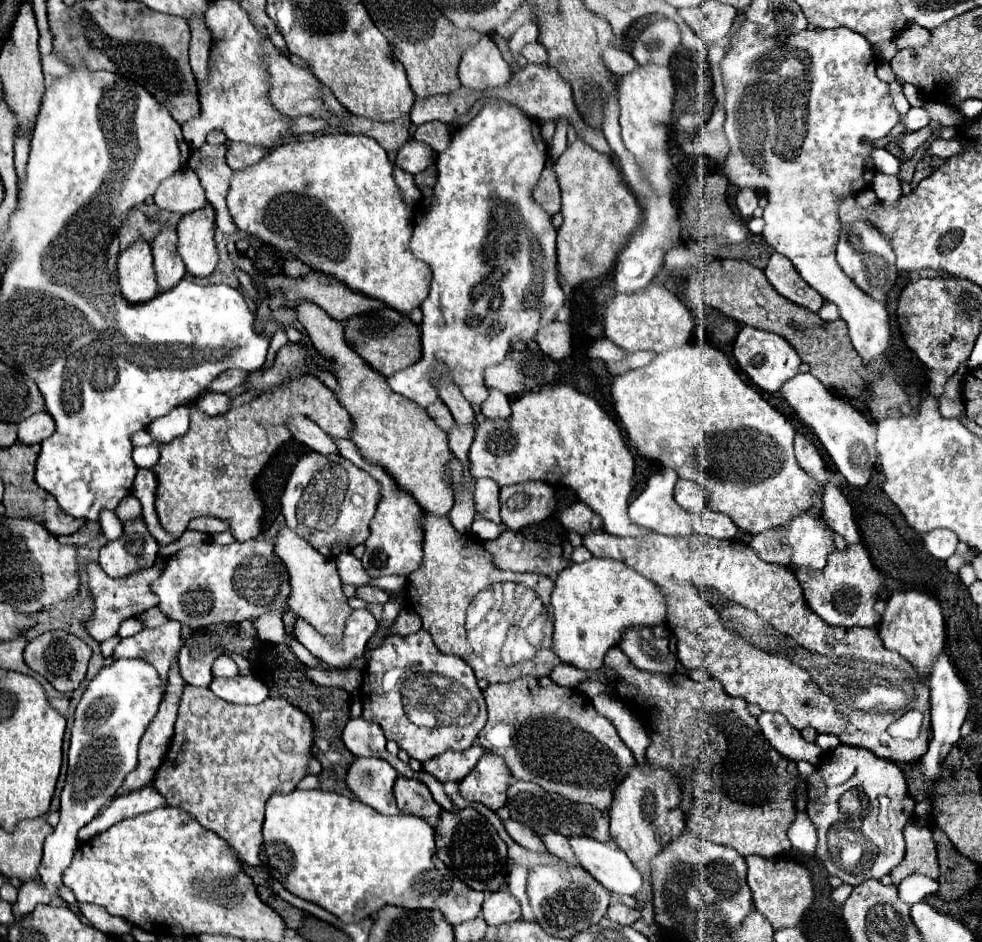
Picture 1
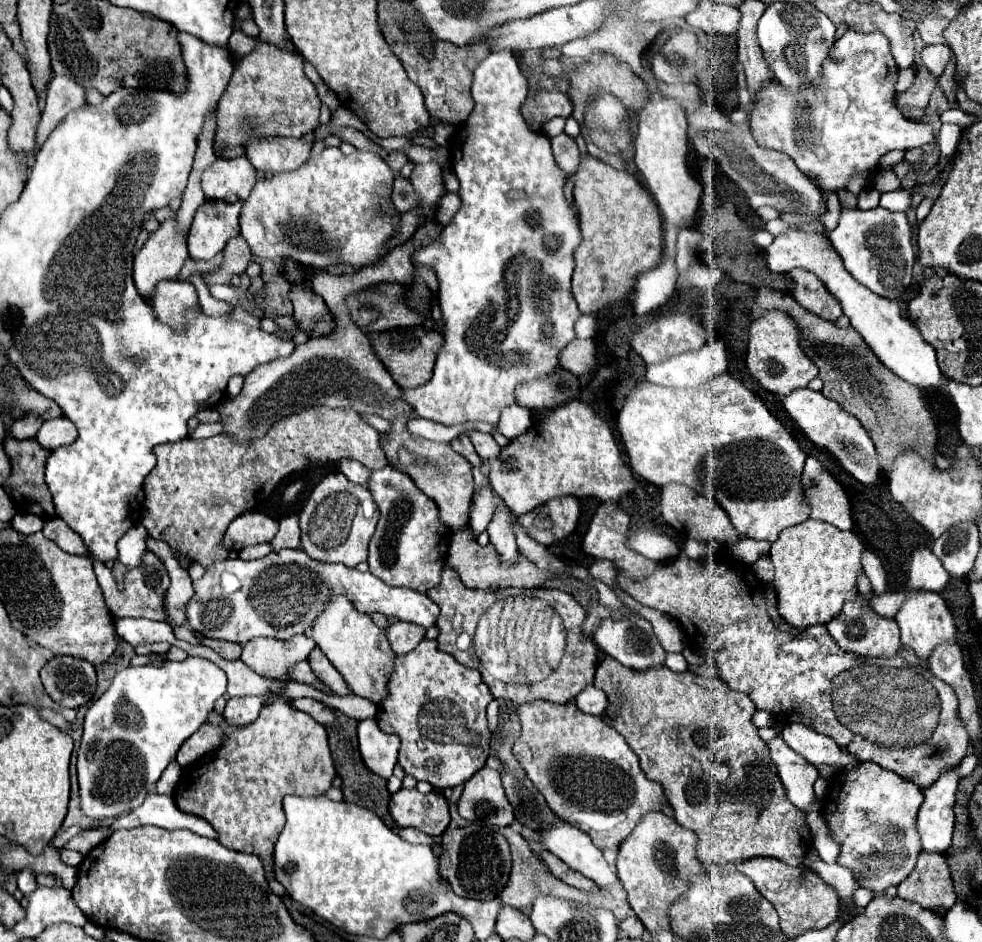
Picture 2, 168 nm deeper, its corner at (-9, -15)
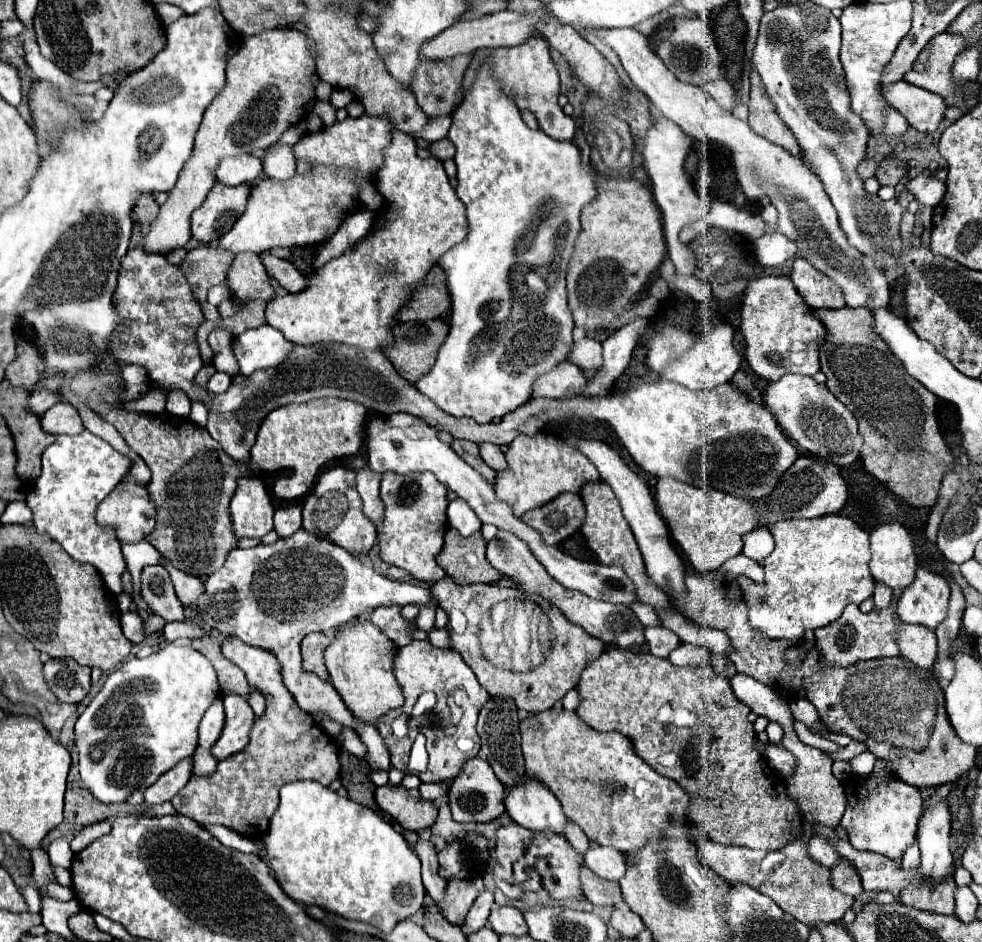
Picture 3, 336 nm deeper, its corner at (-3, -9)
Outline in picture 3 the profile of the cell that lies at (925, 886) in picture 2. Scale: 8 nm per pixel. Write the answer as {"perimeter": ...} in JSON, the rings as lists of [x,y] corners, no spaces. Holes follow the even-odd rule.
{"perimeter":[[[944,879],[932,887],[928,887],[926,883],[908,885],[900,893],[900,901],[914,909],[952,915],[954,913],[954,891],[956,891],[954,879]]]}

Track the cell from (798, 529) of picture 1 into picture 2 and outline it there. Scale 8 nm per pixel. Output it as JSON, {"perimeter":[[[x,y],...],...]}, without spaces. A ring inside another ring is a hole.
{"perimeter":[[[806,519],[800,525],[784,529],[770,549],[782,619],[798,629],[824,625],[840,613],[846,601],[860,599],[856,579],[862,573],[864,551],[866,547],[854,531],[836,529],[824,521]]]}

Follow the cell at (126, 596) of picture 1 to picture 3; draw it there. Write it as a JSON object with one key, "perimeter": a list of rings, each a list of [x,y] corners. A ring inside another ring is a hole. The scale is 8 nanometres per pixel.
{"perimeter":[[[162,559],[162,565],[166,567],[166,571],[170,573],[170,579],[172,579],[172,585],[176,589],[176,595],[178,599],[182,601],[182,605],[188,609],[188,607],[196,607],[196,599],[200,593],[204,593],[204,585],[198,577],[194,575],[188,575],[180,569],[176,569],[168,559]]]}

